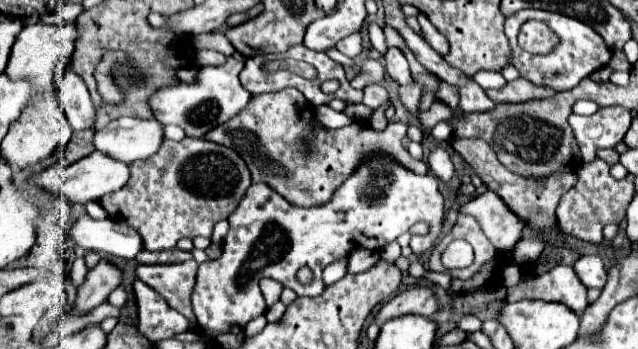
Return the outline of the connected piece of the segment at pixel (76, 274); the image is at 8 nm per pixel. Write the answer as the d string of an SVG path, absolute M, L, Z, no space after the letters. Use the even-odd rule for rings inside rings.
M76 258L74 260L74 264L72 264L72 268L70 268L70 280L72 280L72 284L78 288L78 286L82 286L80 282L84 282L86 280L86 266L84 266L84 258Z

